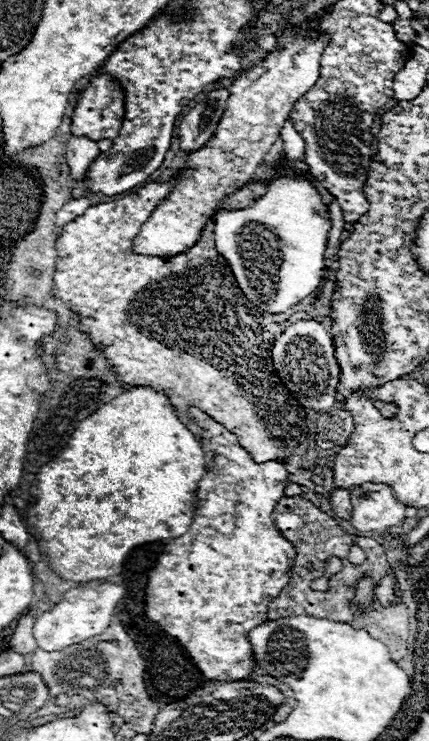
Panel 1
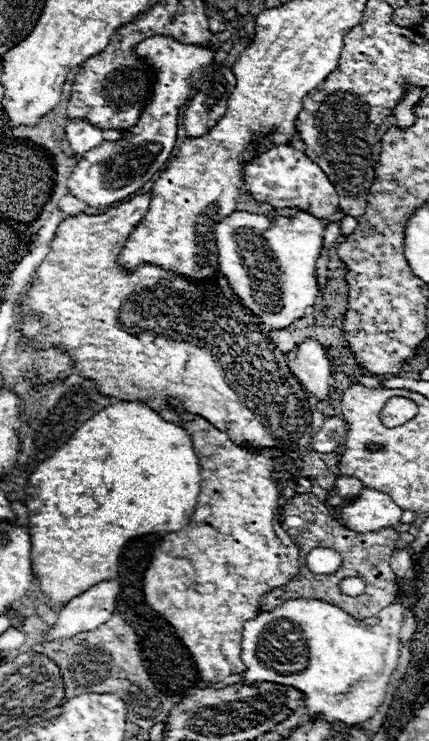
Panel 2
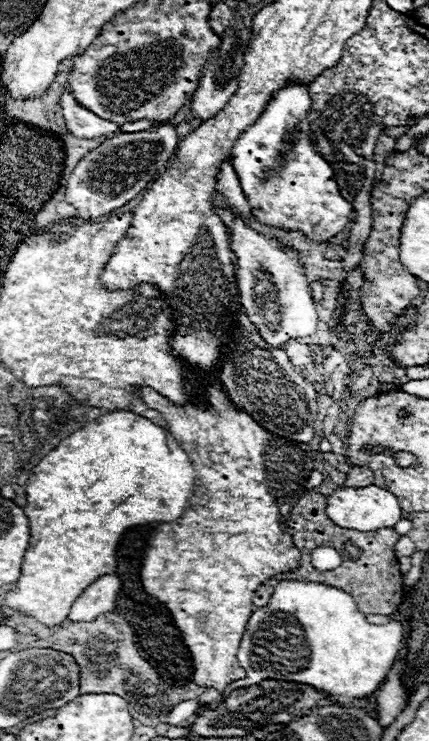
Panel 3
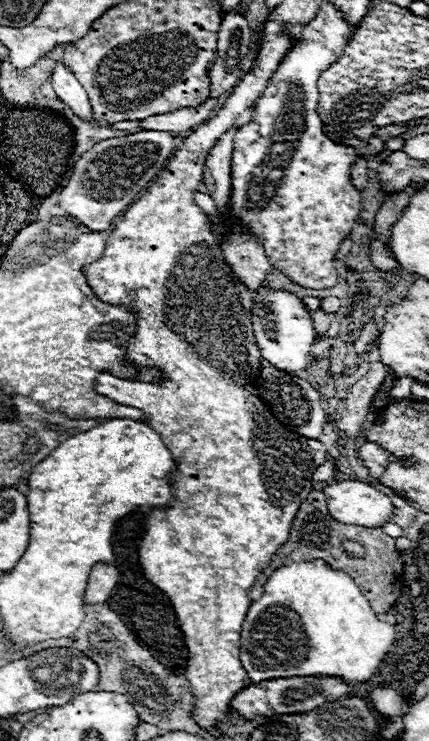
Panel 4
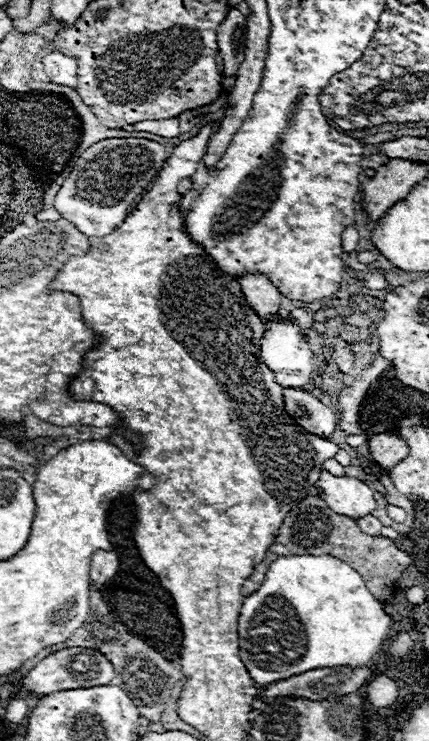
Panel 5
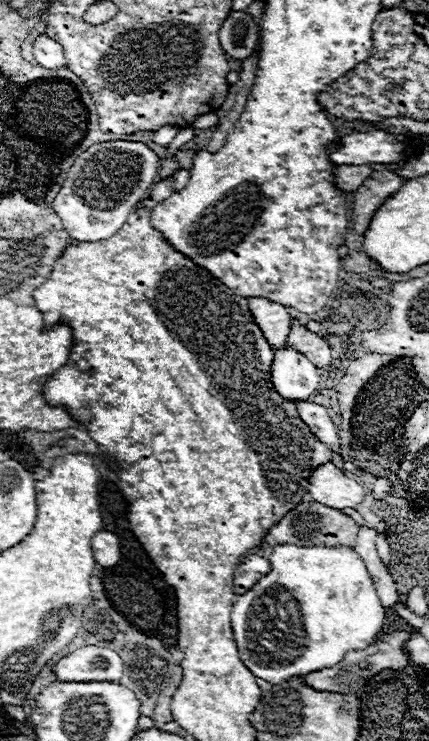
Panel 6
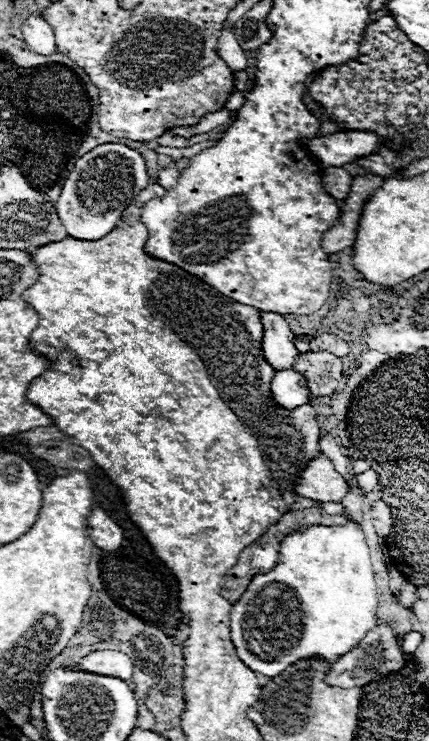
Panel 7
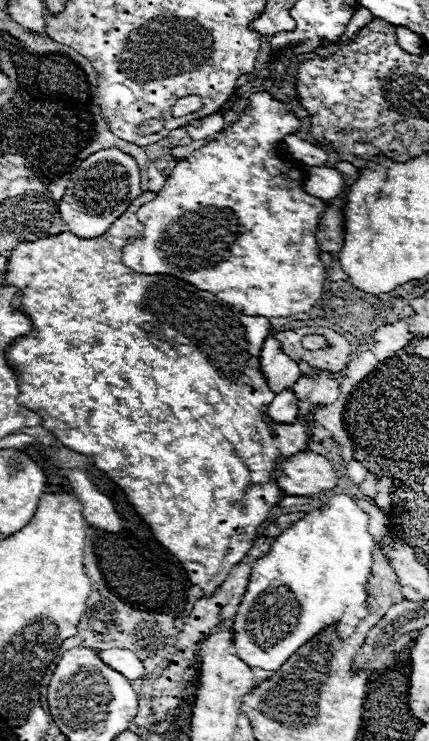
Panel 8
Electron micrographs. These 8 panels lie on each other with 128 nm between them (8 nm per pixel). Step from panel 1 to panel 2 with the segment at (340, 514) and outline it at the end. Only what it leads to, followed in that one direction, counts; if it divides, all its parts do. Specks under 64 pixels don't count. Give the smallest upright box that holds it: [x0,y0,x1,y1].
[336,476,364,502]

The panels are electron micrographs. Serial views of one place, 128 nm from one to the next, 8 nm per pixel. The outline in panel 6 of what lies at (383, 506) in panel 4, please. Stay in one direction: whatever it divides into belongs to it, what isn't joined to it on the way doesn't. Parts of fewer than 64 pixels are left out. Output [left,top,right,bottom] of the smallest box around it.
[308,462,364,510]

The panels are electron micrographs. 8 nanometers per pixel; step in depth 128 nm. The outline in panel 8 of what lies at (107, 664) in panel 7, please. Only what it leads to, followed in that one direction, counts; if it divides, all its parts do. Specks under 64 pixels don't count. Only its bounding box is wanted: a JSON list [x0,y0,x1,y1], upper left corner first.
[98,648,144,680]

